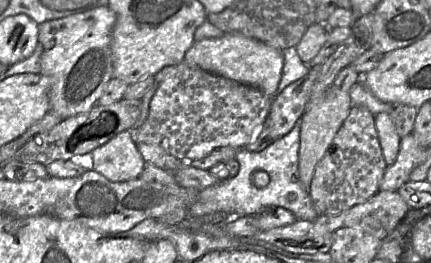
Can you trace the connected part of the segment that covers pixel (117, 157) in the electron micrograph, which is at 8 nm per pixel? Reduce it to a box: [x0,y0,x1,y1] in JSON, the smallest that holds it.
[91,131,145,182]

